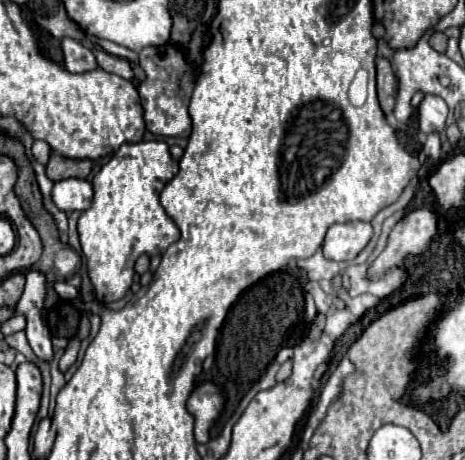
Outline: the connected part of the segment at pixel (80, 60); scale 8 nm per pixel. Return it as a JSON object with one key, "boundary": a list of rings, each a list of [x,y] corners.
{"boundary":[[[63,38],[61,46],[63,46],[63,56],[65,56],[65,68],[69,72],[83,74],[83,72],[91,72],[99,66],[93,52],[89,48],[81,46],[77,40]]]}

